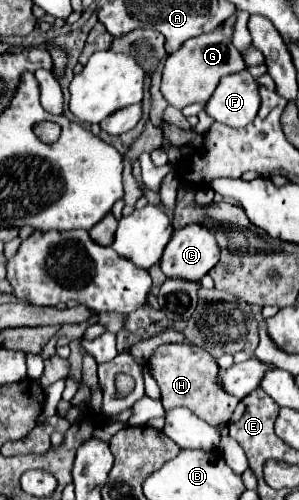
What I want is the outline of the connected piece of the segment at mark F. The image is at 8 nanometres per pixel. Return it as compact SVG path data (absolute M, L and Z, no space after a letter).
M248 71L222 77L206 103L206 113L230 127L246 127L260 109L258 83Z

